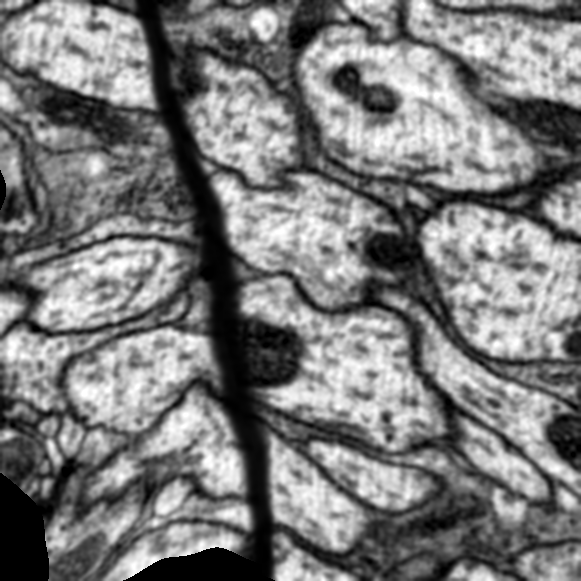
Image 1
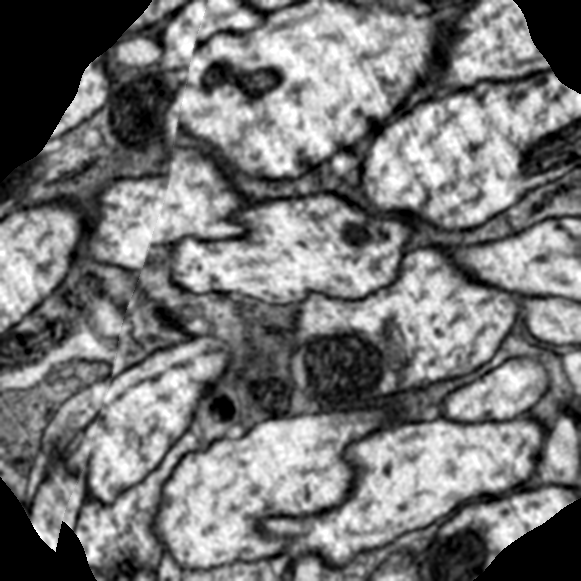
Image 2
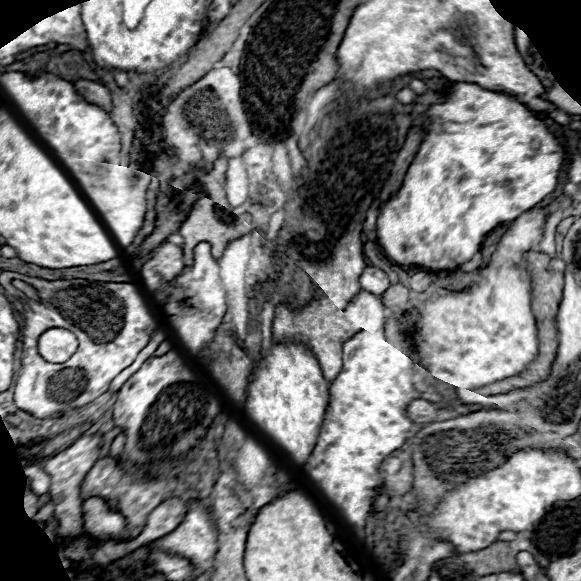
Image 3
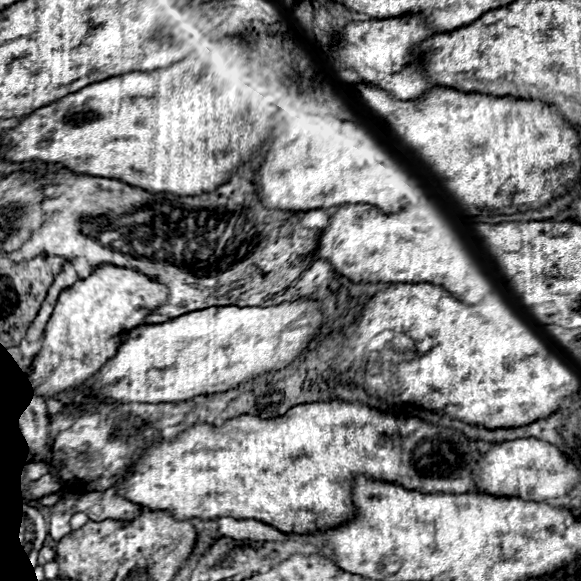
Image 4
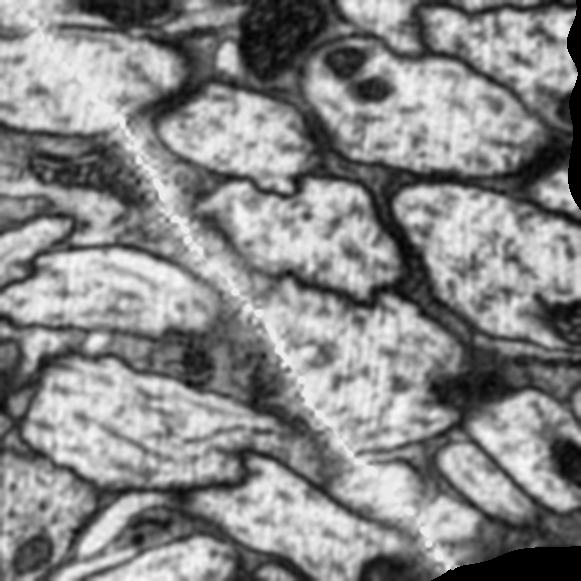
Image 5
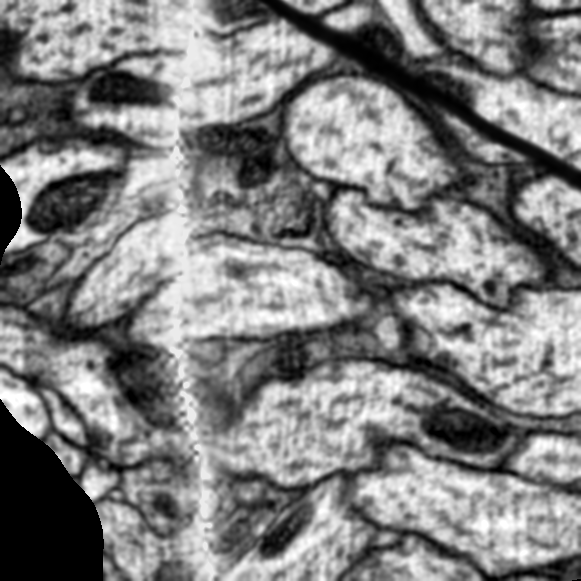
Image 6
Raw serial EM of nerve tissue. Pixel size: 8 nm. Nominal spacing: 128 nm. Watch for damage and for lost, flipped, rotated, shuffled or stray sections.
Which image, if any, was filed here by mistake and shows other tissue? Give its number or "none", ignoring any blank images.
3

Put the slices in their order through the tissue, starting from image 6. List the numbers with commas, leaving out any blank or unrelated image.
6, 4, 5, 2, 1

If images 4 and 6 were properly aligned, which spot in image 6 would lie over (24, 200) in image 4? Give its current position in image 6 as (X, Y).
(70, 179)

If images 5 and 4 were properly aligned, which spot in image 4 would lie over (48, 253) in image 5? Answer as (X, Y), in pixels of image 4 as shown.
(114, 328)

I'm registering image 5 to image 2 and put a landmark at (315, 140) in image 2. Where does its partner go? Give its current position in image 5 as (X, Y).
(368, 146)

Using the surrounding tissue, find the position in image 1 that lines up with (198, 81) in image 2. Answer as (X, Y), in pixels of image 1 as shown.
(350, 58)

